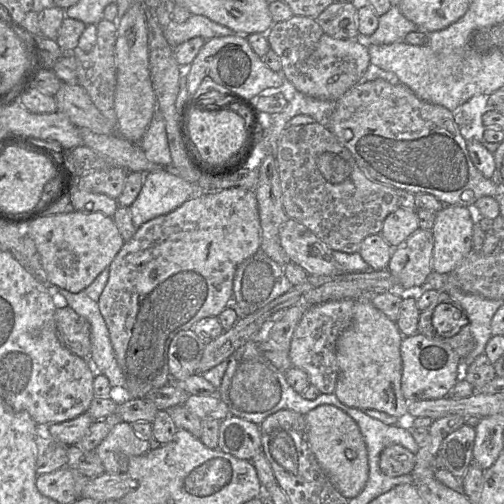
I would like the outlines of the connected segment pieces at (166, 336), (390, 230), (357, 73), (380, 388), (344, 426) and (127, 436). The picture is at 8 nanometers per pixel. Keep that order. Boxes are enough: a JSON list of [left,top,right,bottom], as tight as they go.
[[98,188,260,399],[380,207,419,248],[266,14,371,101],[335,300,407,420],[304,405,369,498],[95,420,151,473]]

